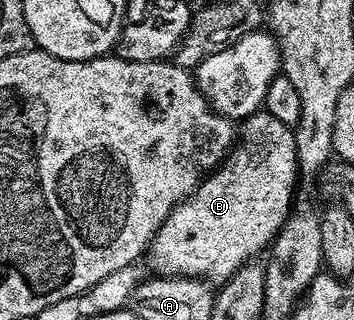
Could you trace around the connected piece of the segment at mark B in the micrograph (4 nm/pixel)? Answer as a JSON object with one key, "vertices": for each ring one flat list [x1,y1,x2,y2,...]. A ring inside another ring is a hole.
{"vertices":[[259,110,252,113,251,116,246,117,241,121,240,131,236,136,236,143,230,150,229,156,206,177,205,180,199,184,195,192,187,196,182,203,177,204,176,207,168,214,168,218,160,226,158,233,154,235,154,239,150,242,148,249,148,257,150,256,151,273,157,274,159,277,169,276,190,276,199,277,207,282,224,282,232,274,236,274,236,270,240,270,240,266,251,263,255,258,267,251,270,245,274,243,276,234,284,226,286,219,290,216,290,210,294,206,294,198,296,195,296,187,294,183,299,183,300,177,298,174,298,158,296,156,296,142,294,141,295,129,284,126,284,122,280,122,277,118,272,118,272,114,268,114,264,110]]}

